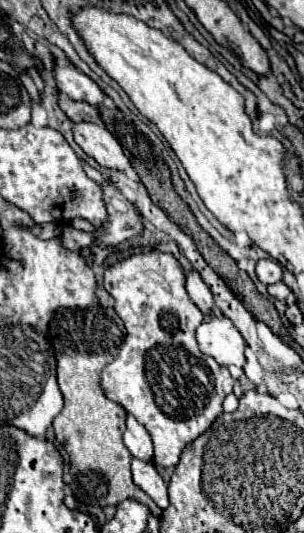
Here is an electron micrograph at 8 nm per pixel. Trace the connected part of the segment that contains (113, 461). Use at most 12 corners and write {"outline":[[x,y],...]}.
{"outline":[[105,307],[59,309],[49,323],[65,407],[53,429],[83,477],[77,501],[131,497],[127,413],[101,371],[125,339]]}

